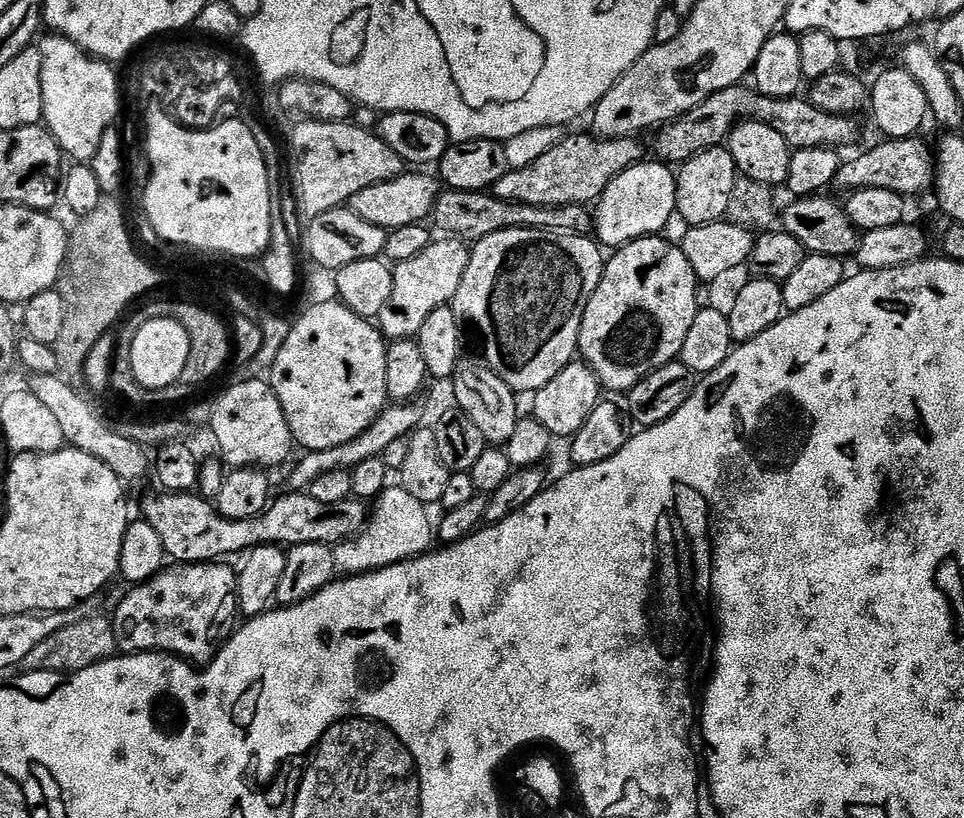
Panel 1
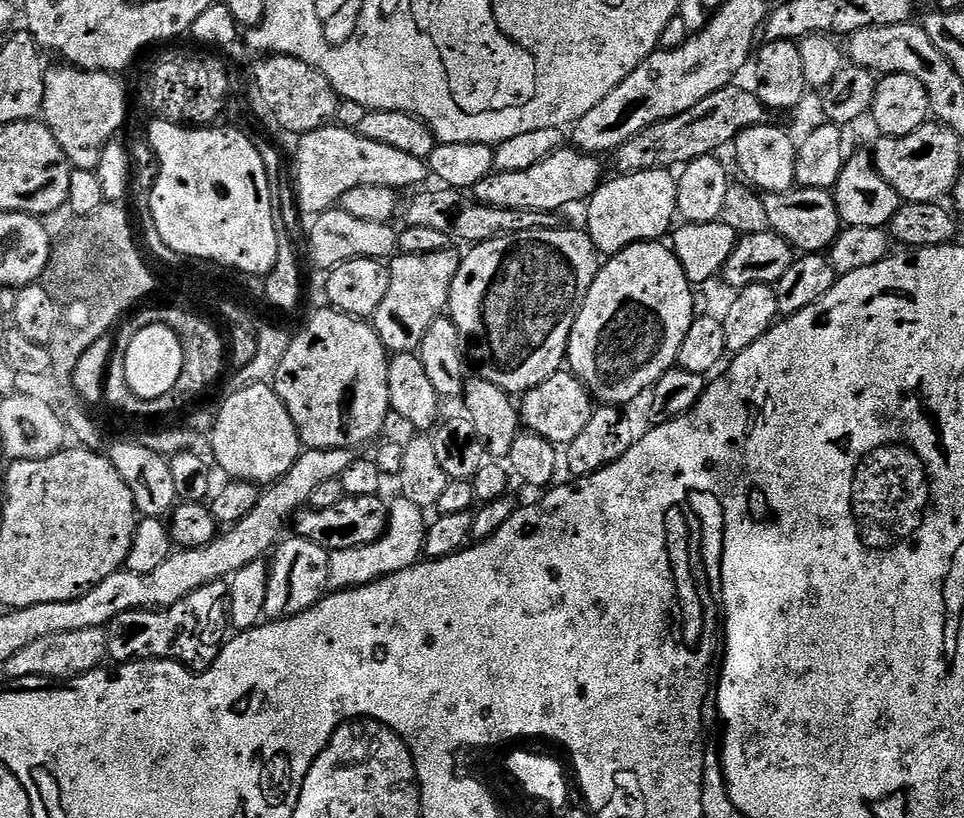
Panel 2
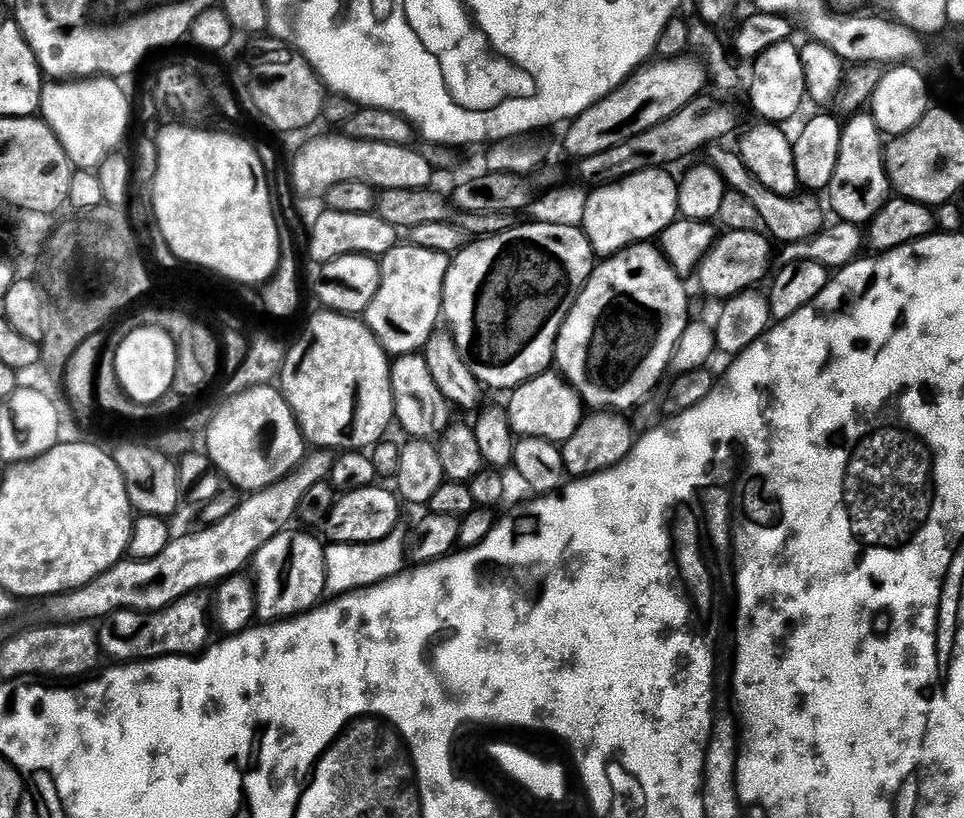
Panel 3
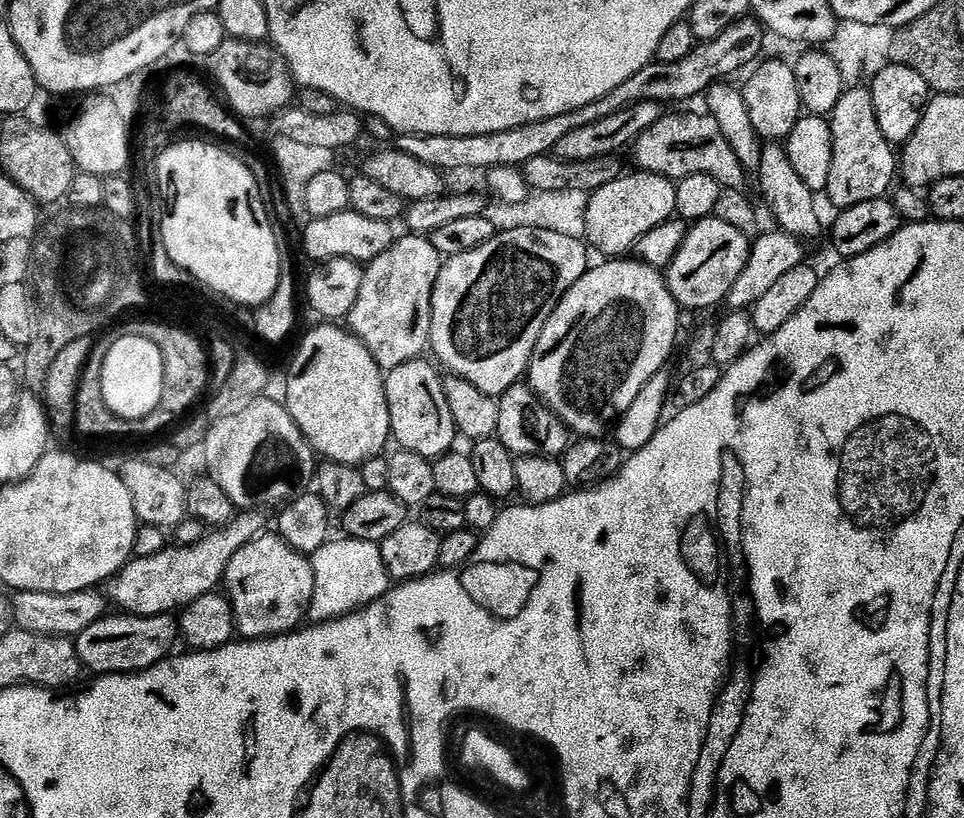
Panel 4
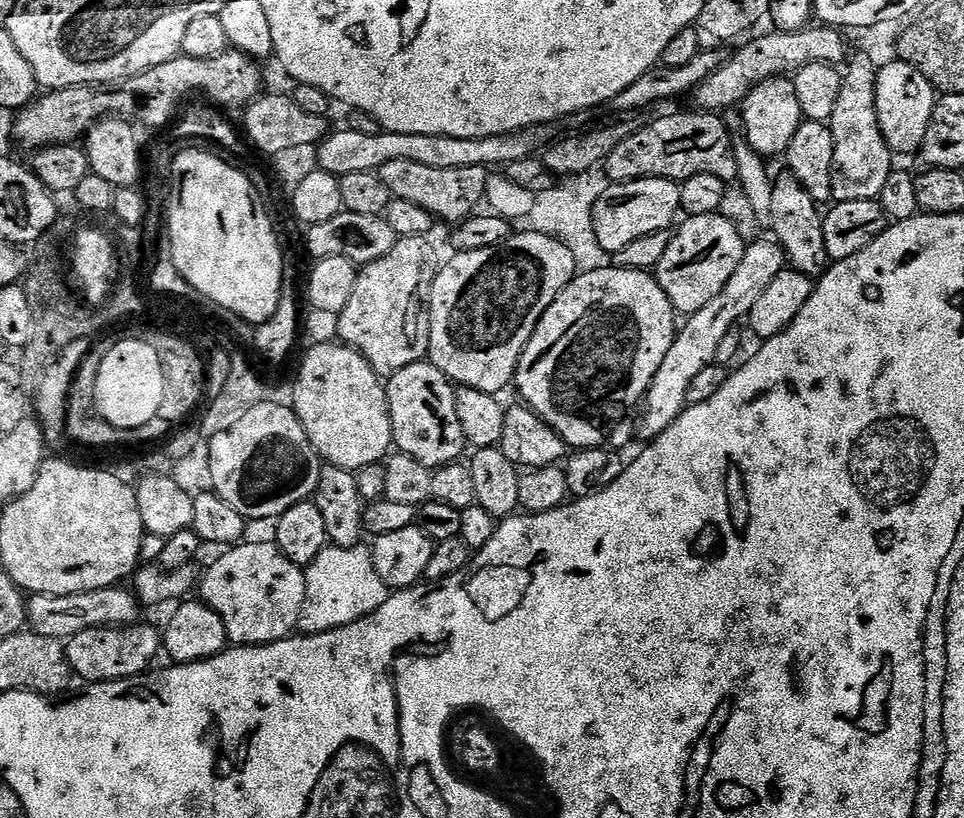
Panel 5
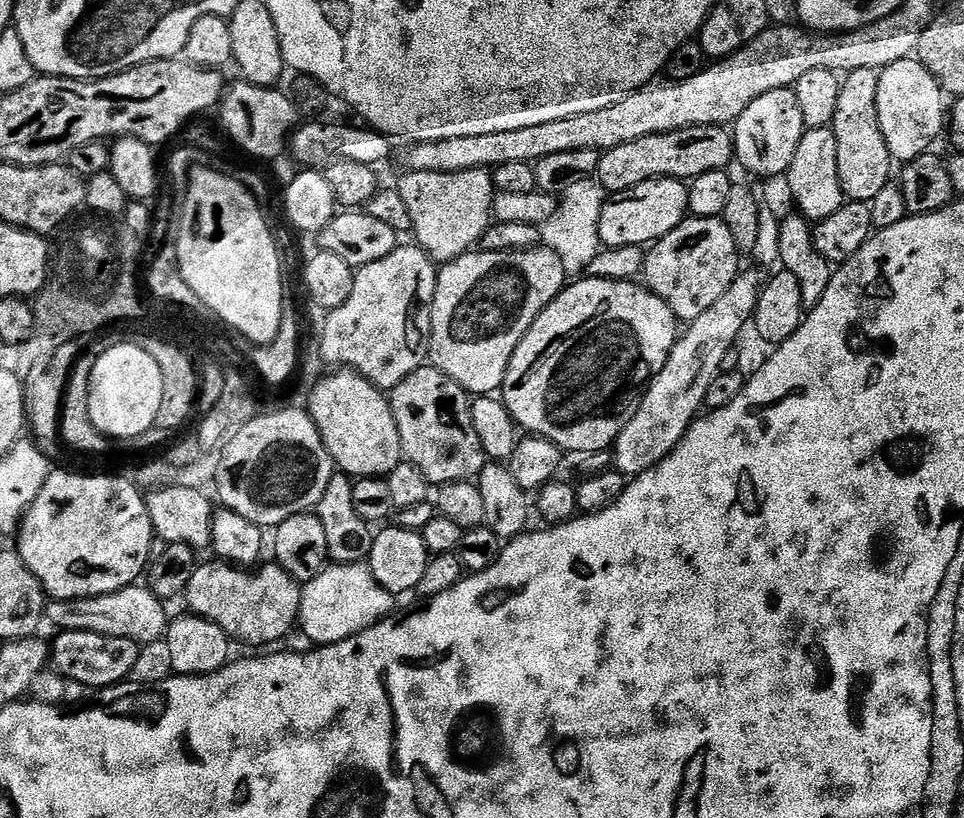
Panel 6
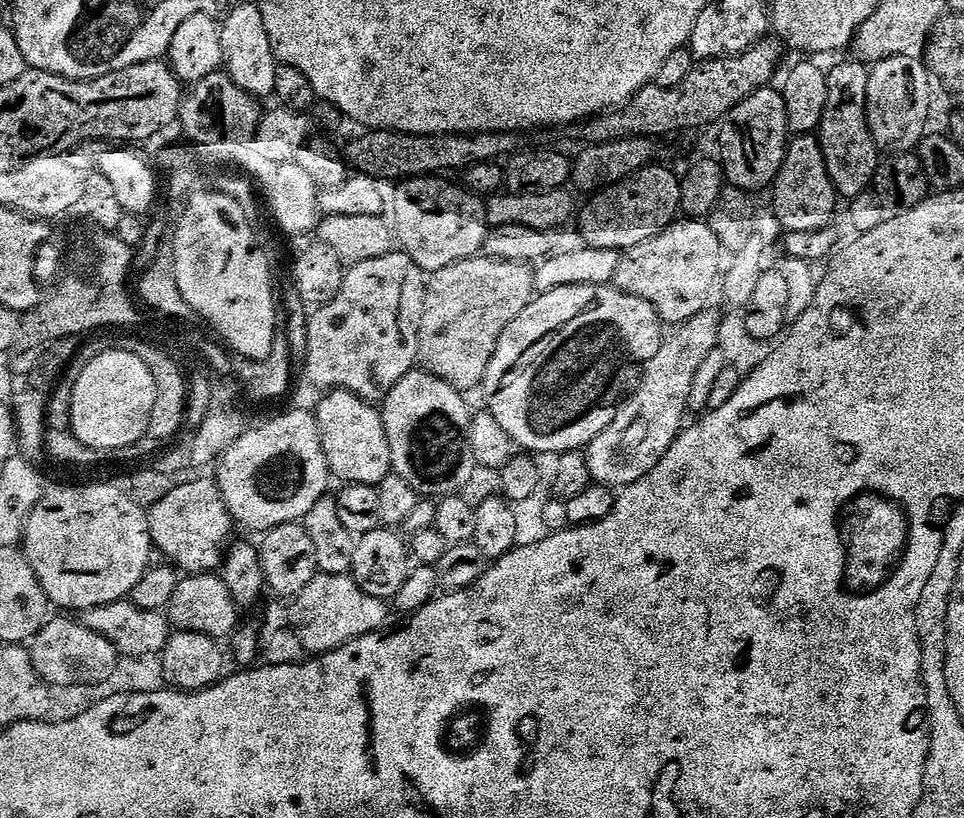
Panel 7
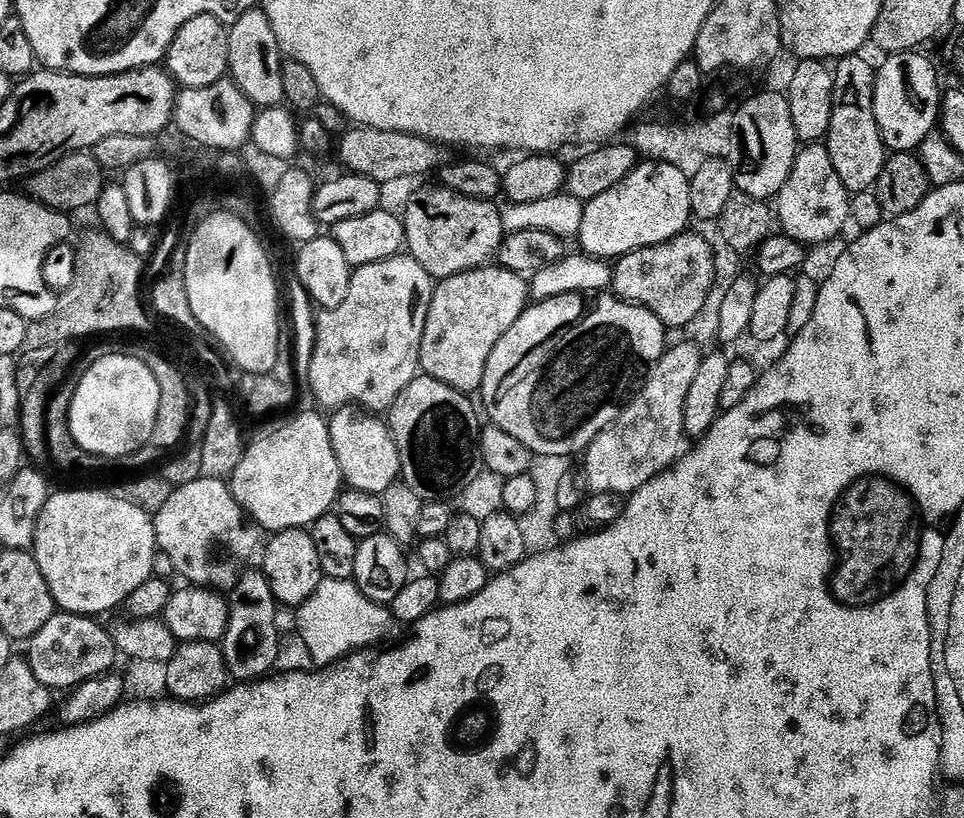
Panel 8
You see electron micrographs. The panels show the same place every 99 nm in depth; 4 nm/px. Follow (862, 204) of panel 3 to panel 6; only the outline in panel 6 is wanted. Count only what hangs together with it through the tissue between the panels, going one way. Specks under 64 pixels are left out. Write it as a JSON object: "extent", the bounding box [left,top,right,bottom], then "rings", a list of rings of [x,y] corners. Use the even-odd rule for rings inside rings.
{"extent":[830,70,894,202],"rings":[[[854,70],[840,81],[838,106],[830,125],[836,135],[838,178],[849,201],[871,202],[890,181],[894,161],[880,133],[876,114],[877,70]]]}

